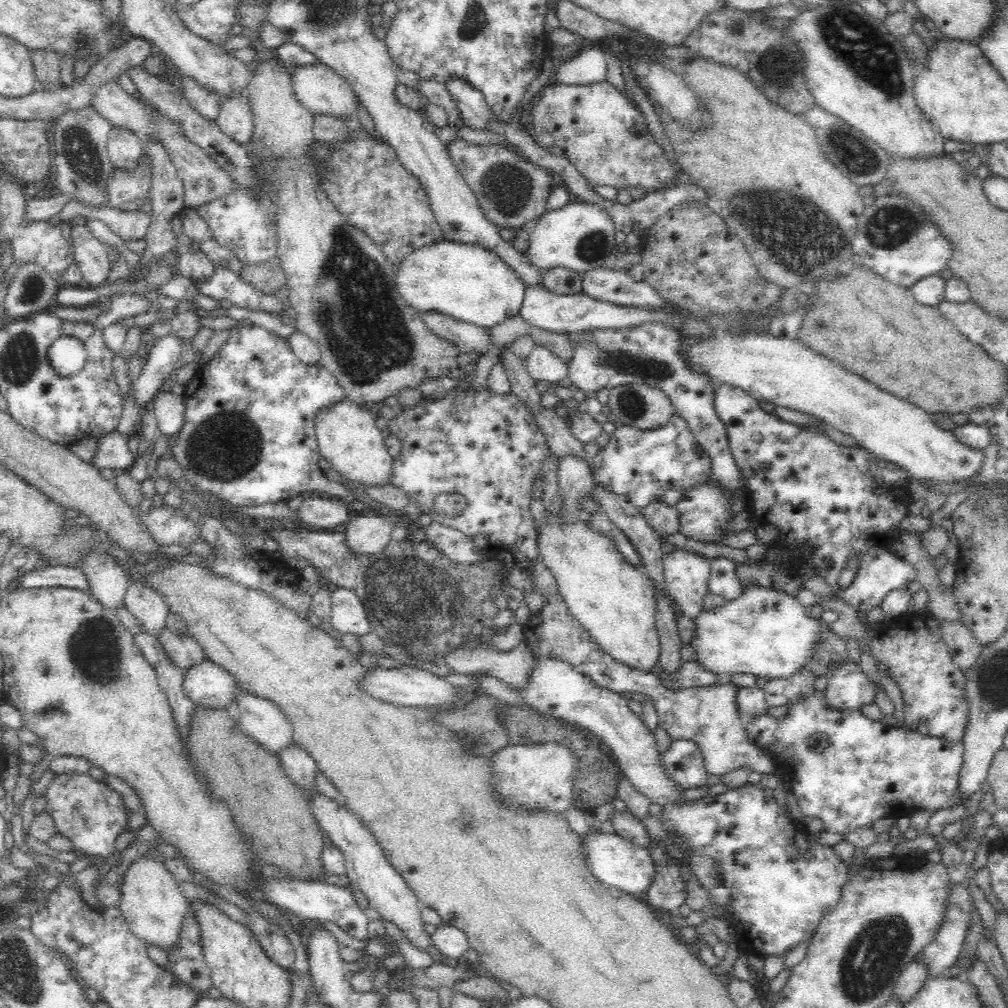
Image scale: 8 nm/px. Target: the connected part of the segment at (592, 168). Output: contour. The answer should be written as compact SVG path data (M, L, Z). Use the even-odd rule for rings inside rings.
M606 80L582 86L556 82L541 89L530 108L530 130L536 143L548 149L548 152L568 159L590 184L612 186L615 189L641 186L648 193L653 193L682 169L678 162L670 163L664 156L660 146L650 135L640 111Z

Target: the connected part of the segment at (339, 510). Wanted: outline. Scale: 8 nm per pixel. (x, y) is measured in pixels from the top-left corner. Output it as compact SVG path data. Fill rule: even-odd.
M305 495L297 510L298 526L317 530L335 528L348 520L350 510L351 507L338 498L326 500L325 495L318 498Z

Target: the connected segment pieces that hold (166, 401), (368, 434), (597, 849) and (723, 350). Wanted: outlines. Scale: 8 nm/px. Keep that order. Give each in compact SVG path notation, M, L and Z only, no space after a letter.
M161 390L153 400L157 430L161 435L174 435L184 424L185 402L183 395Z
M348 400L334 402L320 408L314 416L314 435L318 452L331 464L336 472L350 482L366 486L384 486L392 474L394 459L388 453L382 433L375 424L376 414Z
M597 827L584 838L586 862L592 874L608 887L616 888L635 898L643 898L653 883L657 873L654 861L648 849L634 845L618 834L604 834Z
M719 330L709 336L687 336L681 334L680 345L689 370L704 375L712 389L720 385L740 388L759 402L771 402L777 407L796 410L814 416L826 425L830 425L845 435L856 439L858 446L870 451L882 460L900 465L915 480L940 480L940 482L956 482L970 480L982 466L980 450L971 449L962 444L952 430L942 429L932 421L932 413L914 406L908 400L880 390L876 385L861 376L847 372L842 366L823 355L813 352L811 348L786 337L776 338L769 332L749 331L743 334Z

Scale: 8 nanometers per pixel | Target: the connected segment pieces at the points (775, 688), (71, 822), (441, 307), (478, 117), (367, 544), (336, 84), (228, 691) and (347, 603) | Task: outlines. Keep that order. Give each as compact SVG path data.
M804 668L795 672L791 677L772 679L767 681L763 687L764 696L766 698L767 706L786 706L788 712L784 718L774 718L774 716L758 716L754 718L745 726L748 739L756 747L762 748L767 755L770 755L773 760L780 766L781 769L785 769L787 773L786 779L788 780L794 798L797 800L797 804L800 807L801 814L803 816L812 816L812 818L820 818L824 823L824 829L829 833L838 833L846 835L848 832L854 832L857 828L870 827L873 822L880 820L880 818L891 817L893 819L900 818L900 816L910 816L911 814L918 814L923 810L930 810L932 813L940 808L950 808L950 806L956 806L956 804L963 804L966 801L964 799L958 799L956 792L958 792L959 784L959 771L963 764L963 753L965 752L964 746L961 742L950 743L943 738L933 738L932 736L921 736L918 732L910 730L901 730L896 726L889 726L881 724L880 721L871 720L863 716L858 710L839 710L831 708L827 704L825 692L820 692L814 689L815 676Z
M88 774L56 775L45 791L46 810L61 832L74 845L74 852L90 859L106 859L115 854L115 841L128 827L128 808L120 796L106 784L92 780Z
M448 241L414 250L396 272L398 291L420 312L432 310L480 328L496 326L519 314L526 287L494 252L472 243Z
M448 79L445 87L451 94L464 126L475 130L489 130L492 113L484 95L462 79Z
M357 516L344 530L345 542L356 554L376 554L390 542L393 526L385 516Z
M320 62L291 69L291 81L295 97L304 108L314 115L328 115L350 120L354 116L357 117L358 109L362 106L359 96L354 92L350 83L336 71Z
M207 658L183 670L182 688L195 706L220 710L228 710L240 690L233 674Z
M332 587L328 630L338 634L362 636L370 633L370 620L364 603L352 589Z

